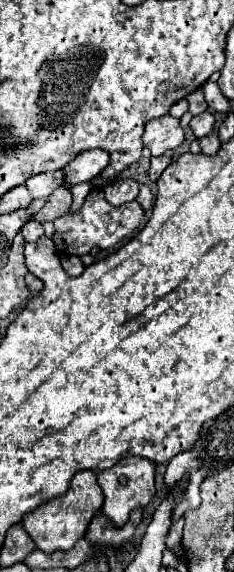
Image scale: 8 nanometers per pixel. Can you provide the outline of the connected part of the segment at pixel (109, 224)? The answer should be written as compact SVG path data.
M92 188L78 212L72 212L72 214L66 214L66 216L60 216L60 218L54 220L52 240L58 248L58 252L84 256L92 248L102 248L104 250L104 248L110 248L110 246L118 244L120 240L124 240L130 232L134 232L138 228L142 216L144 216L144 210L140 208L138 202L130 202L126 206L114 208L106 202L100 188Z

